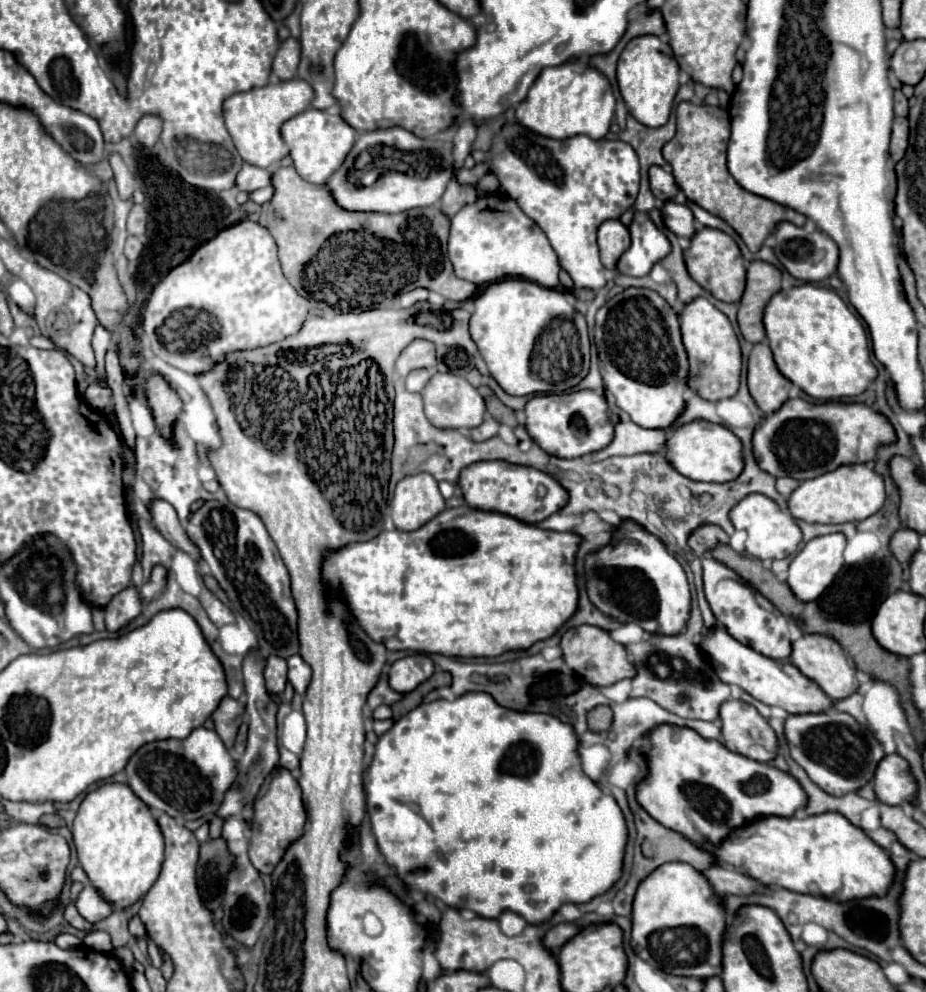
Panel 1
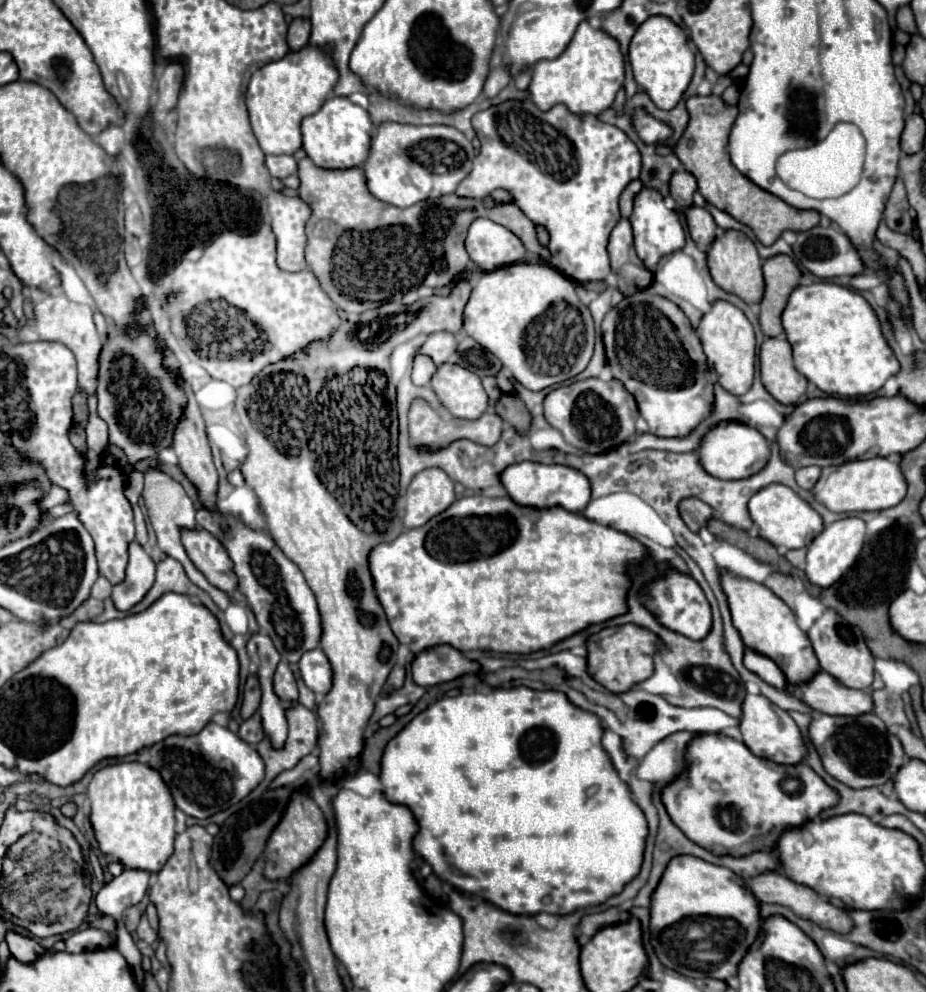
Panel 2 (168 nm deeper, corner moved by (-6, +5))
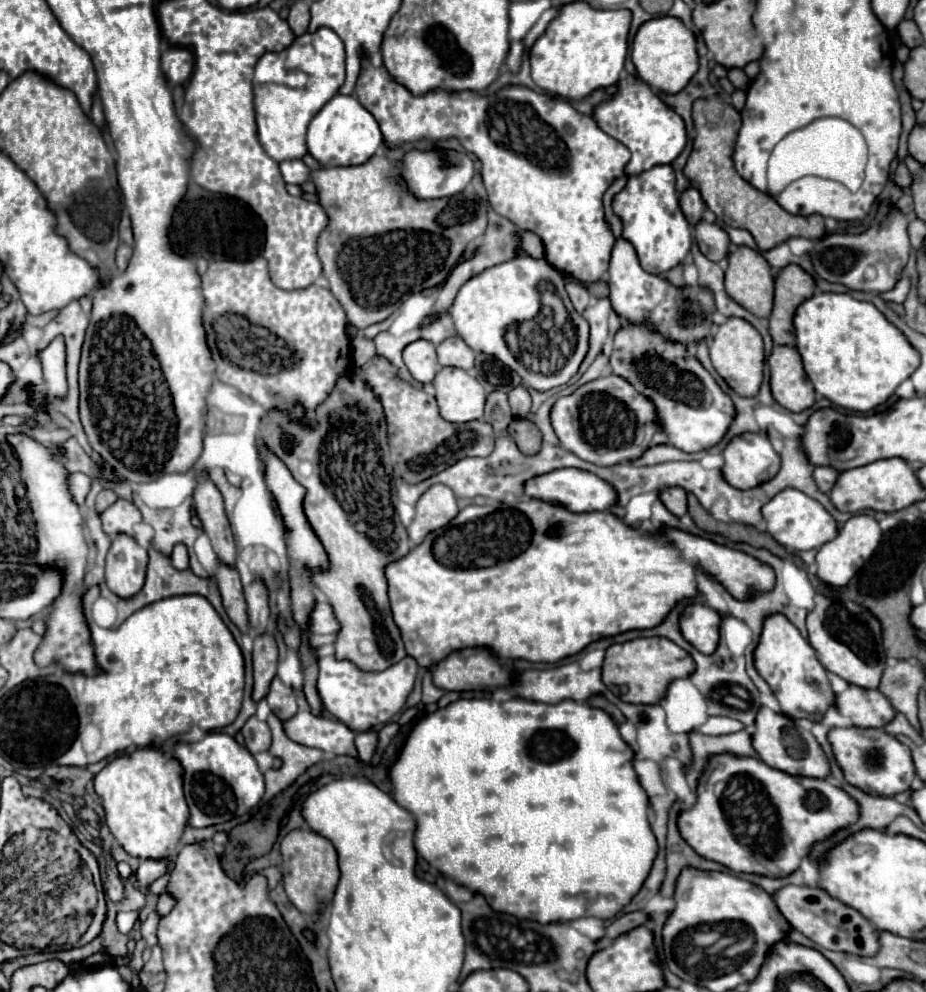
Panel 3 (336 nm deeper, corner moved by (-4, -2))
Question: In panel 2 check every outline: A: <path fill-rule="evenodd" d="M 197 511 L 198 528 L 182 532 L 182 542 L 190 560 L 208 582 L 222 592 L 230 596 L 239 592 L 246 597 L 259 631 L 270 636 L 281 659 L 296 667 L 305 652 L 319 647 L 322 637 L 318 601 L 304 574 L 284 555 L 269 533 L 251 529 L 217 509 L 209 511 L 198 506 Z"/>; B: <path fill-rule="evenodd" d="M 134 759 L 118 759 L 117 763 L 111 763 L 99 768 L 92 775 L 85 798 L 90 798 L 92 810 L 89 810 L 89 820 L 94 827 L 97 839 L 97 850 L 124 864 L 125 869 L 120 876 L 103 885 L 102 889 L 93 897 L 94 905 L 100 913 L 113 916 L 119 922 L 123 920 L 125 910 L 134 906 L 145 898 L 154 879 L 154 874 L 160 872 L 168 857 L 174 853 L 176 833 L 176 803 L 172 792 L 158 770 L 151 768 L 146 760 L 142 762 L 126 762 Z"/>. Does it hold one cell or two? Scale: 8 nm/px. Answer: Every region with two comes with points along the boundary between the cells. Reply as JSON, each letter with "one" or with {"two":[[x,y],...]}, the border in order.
{"A":{"two":[[198,528],[209,531],[226,550],[237,576],[238,591]]},"B":{"two":[[125,869],[127,867],[138,867],[146,869],[153,874]]}}

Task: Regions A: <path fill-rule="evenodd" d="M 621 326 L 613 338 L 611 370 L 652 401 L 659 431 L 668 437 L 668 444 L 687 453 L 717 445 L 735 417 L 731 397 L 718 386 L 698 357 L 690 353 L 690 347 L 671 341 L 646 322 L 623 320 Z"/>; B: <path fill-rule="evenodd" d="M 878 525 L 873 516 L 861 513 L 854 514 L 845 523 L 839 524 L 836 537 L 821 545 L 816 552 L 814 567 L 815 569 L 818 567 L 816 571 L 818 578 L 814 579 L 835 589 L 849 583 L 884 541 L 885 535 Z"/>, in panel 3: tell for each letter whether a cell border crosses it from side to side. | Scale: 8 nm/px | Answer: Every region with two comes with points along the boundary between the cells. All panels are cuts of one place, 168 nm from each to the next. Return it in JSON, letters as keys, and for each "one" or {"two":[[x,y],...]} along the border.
{"A":"one","B":"one"}

